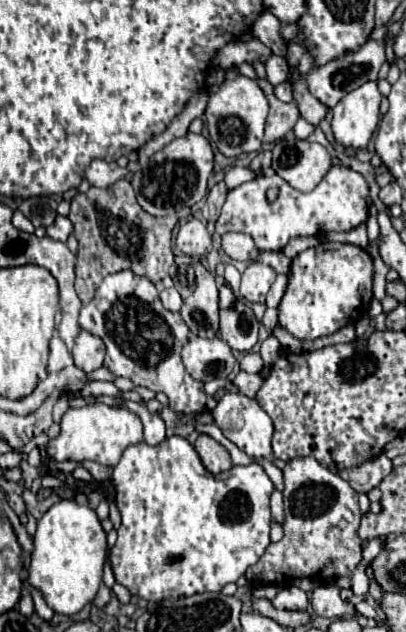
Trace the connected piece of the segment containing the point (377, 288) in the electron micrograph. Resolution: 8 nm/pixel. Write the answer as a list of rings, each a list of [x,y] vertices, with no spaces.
[[[378,255],[373,258],[373,297],[377,301],[383,301],[386,297],[386,282],[389,268],[384,263],[382,258]]]

